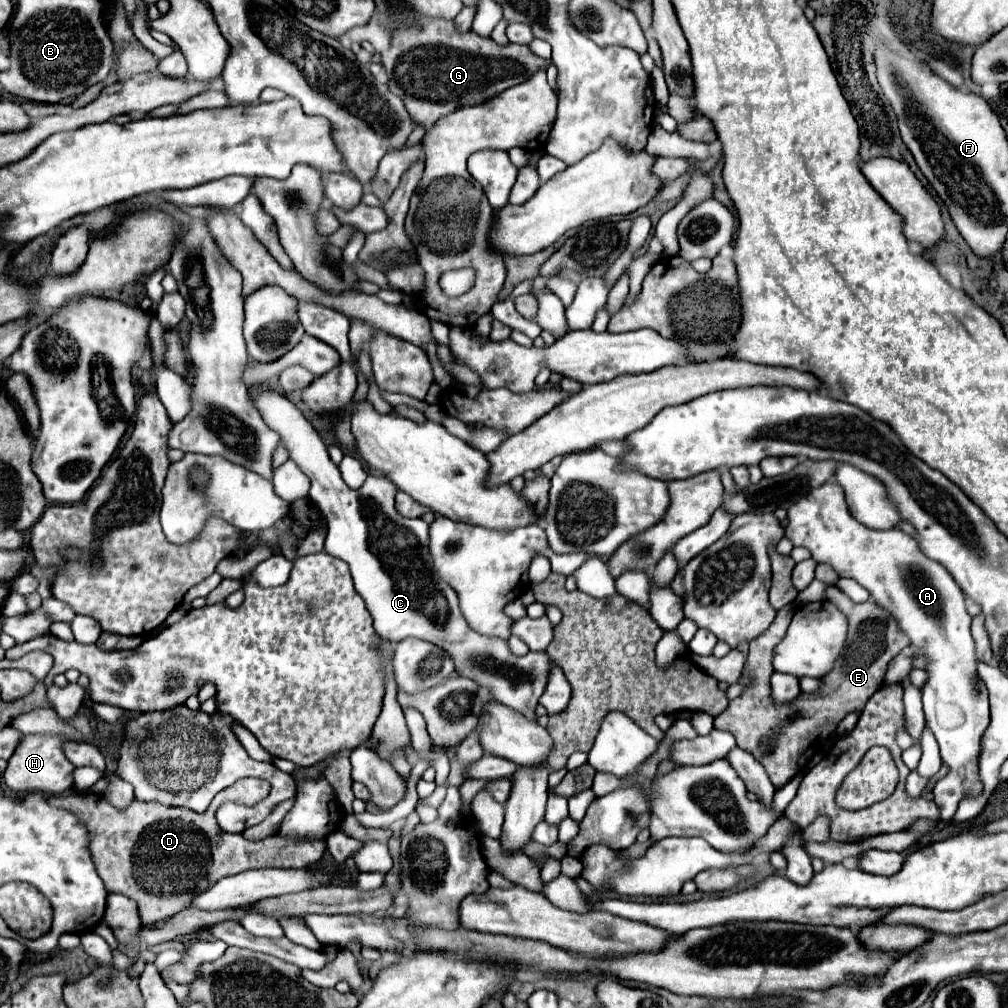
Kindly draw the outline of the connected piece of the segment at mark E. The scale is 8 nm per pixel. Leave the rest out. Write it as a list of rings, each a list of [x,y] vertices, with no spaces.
[[[830,586],[826,596],[848,616],[850,630],[842,654],[844,662],[836,662],[834,670],[824,676],[824,690],[820,690],[820,694],[800,694],[800,698],[788,706],[772,706],[772,700],[768,698],[770,677],[774,672],[773,649],[784,638],[794,613],[792,604],[789,604],[777,611],[774,622],[764,634],[750,642],[750,654],[744,666],[744,672],[752,676],[750,688],[746,688],[742,696],[734,698],[728,708],[714,718],[714,728],[734,734],[738,748],[750,752],[766,768],[766,774],[776,788],[782,788],[800,768],[808,764],[816,750],[816,742],[822,738],[822,726],[830,726],[832,734],[846,714],[864,710],[868,698],[884,686],[888,662],[910,644],[910,638],[898,628],[894,616],[874,600],[856,604],[838,586]]]

